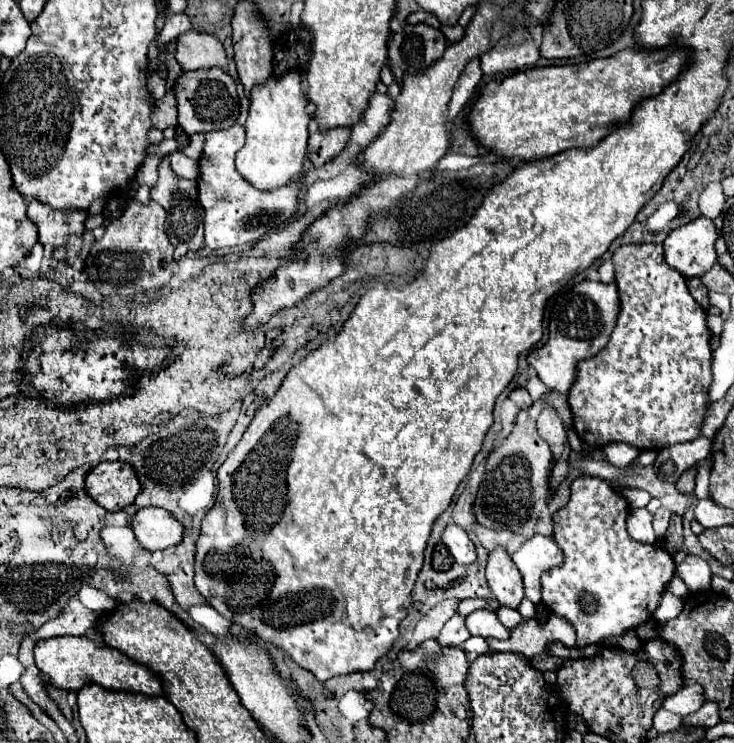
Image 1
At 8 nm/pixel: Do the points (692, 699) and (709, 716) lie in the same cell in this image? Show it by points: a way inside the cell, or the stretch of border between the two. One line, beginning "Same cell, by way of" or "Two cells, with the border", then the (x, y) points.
Two cells, with the border (682, 717), (697, 712), (706, 701)

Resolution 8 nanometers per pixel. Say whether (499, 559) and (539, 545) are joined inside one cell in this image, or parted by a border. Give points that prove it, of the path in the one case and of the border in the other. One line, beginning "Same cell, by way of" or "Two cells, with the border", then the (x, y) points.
Two cells, with the border (510, 556), (512, 557), (512, 561), (517, 565), (517, 570), (519, 570), (519, 572), (521, 573), (524, 584), (525, 598)

